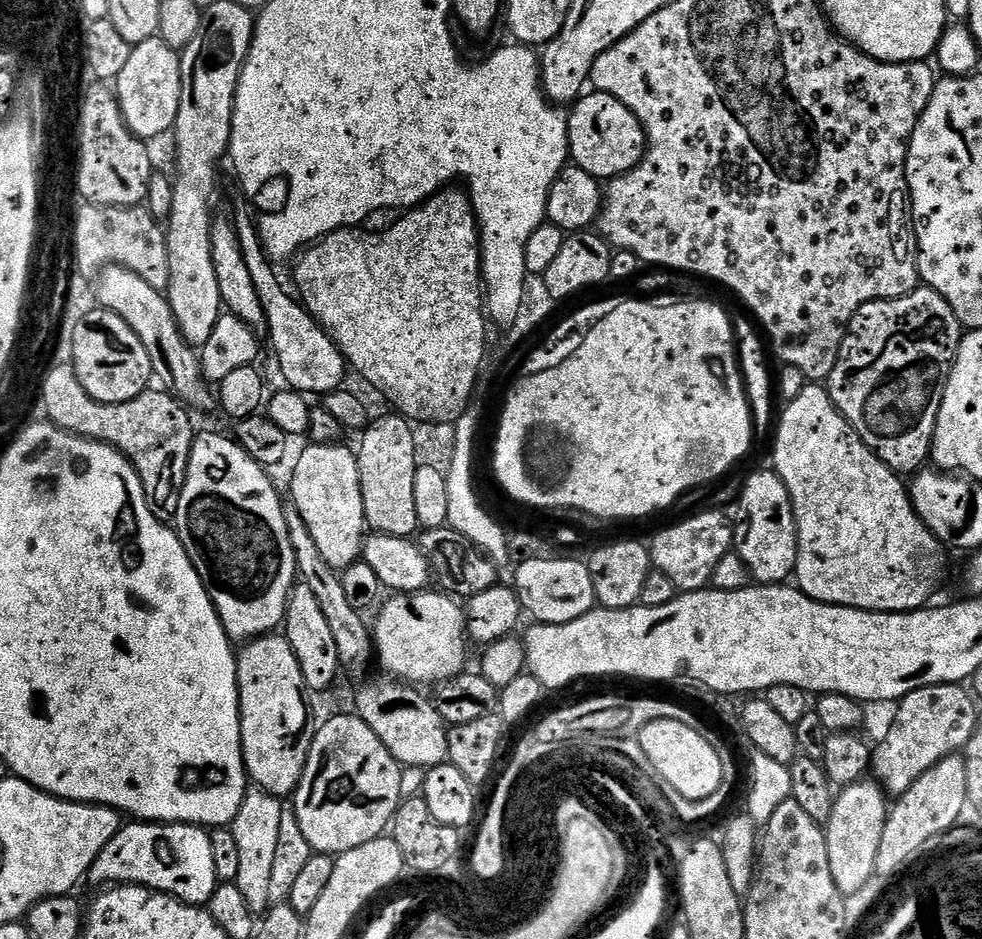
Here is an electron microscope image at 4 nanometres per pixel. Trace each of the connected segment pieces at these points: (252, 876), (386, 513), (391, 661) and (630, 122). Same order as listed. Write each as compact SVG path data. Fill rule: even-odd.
M259 790L249 791L244 798L242 810L237 814L236 821L230 826L234 838L238 838L238 859L242 861L238 866L238 878L234 883L238 886L238 890L242 890L242 894L246 897L246 902L250 902L252 911L257 914L263 913L270 904L268 901L270 898L270 872L273 869L274 854L277 853L278 830L281 829L282 808L281 801L268 792Z
M399 414L391 415L380 416L377 420L375 417L359 437L360 448L356 452L356 461L364 522L373 533L412 538L420 528L418 509L414 502L414 474L418 461L414 450L413 425Z
M425 590L411 594L396 594L384 604L374 624L375 659L385 668L389 677L413 686L433 684L439 686L445 680L453 680L465 671L464 644L466 645L466 612L459 599L443 590Z
M589 91L571 105L568 117L568 151L573 165L601 182L613 180L638 166L644 157L644 128L618 98L605 92Z

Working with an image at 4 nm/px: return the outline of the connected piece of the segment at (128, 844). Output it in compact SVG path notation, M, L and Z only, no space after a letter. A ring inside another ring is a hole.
M128 822L106 842L102 854L94 858L87 883L99 886L141 884L155 892L165 892L183 904L207 905L218 883L214 874L214 858L210 851L210 835L199 824L154 824Z

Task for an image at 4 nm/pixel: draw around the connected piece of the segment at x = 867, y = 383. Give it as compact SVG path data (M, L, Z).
M927 286L915 288L909 296L897 300L870 302L848 323L838 362L828 375L826 387L834 406L848 419L862 442L866 442L868 449L897 474L915 474L929 463L938 410L961 335L962 325L954 310Z

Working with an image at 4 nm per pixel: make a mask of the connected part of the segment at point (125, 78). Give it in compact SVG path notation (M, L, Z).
M159 36L133 45L130 59L114 82L123 118L131 132L148 142L175 127L178 104L181 102L179 53L166 45Z

